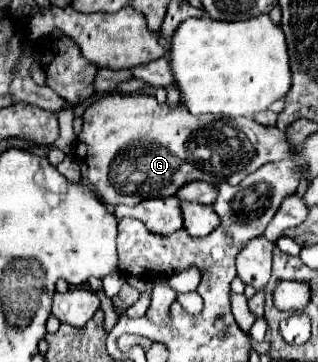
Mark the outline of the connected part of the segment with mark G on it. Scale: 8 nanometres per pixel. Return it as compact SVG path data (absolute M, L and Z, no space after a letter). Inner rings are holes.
M107 94L85 110L83 122L85 124L81 136L77 138L75 158L81 166L83 178L95 186L95 192L107 206L135 206L147 198L175 196L181 186L195 180L211 184L227 182L235 186L263 164L279 162L295 154L295 146L289 144L287 134L279 128L257 124L253 118L213 118L207 122L205 118L193 116L183 104L159 104L155 96L147 94Z

